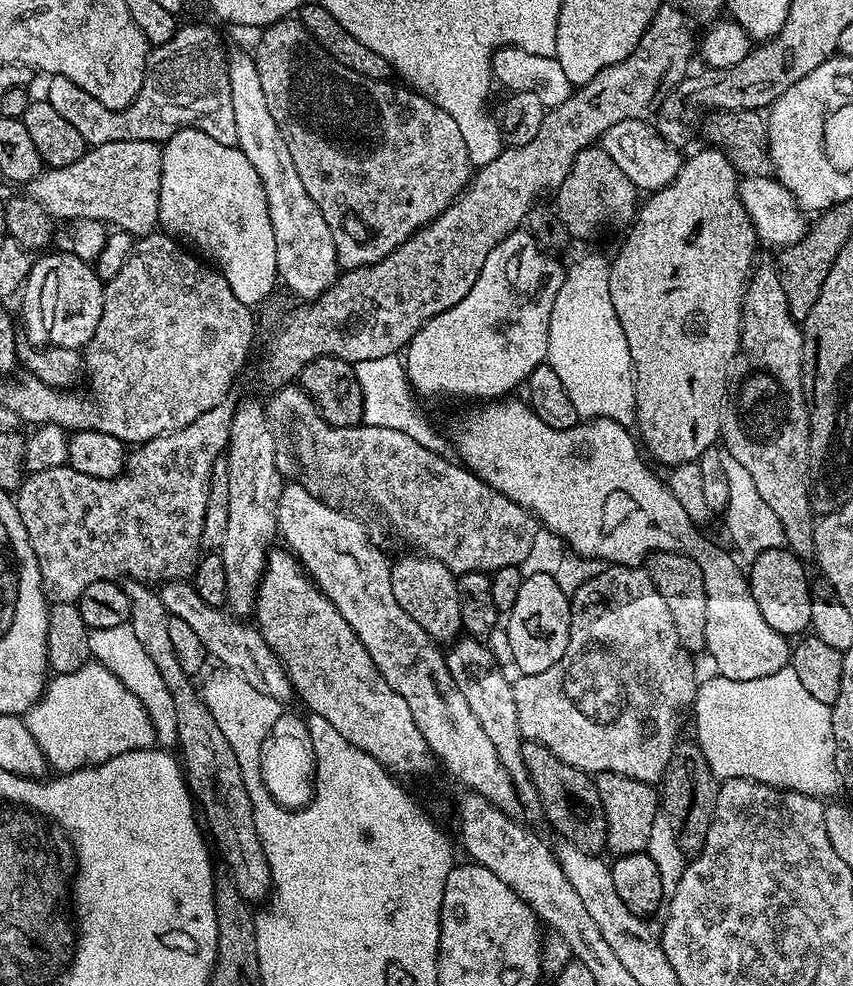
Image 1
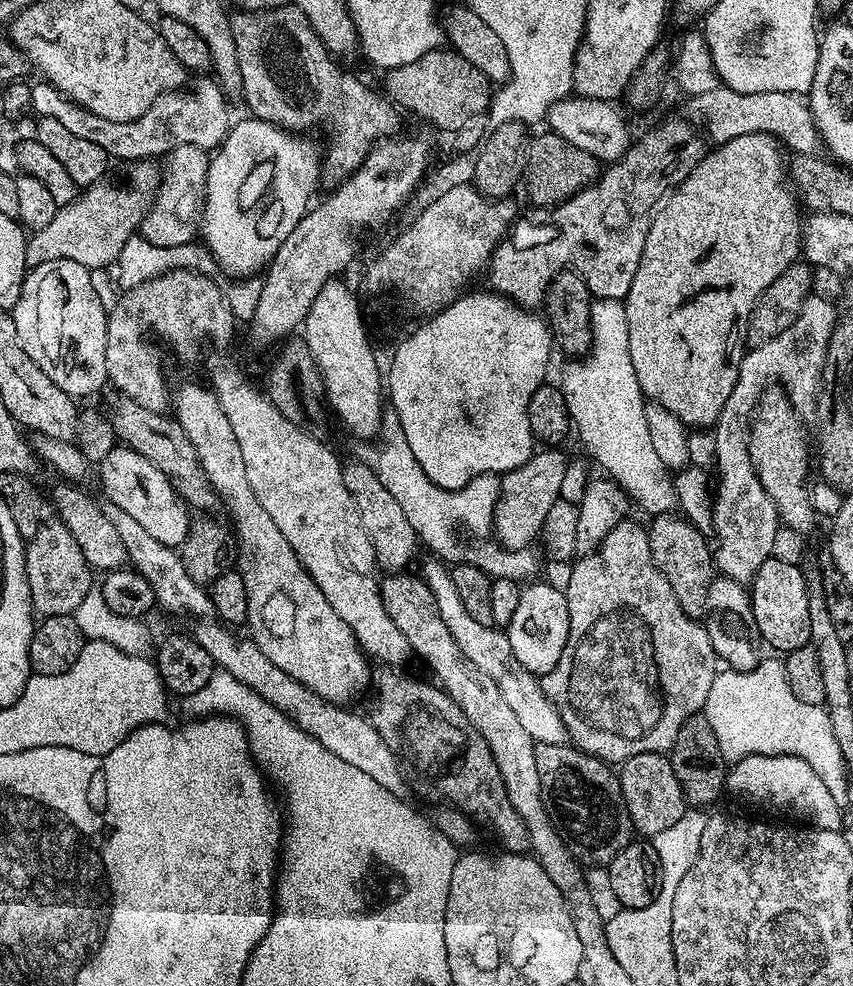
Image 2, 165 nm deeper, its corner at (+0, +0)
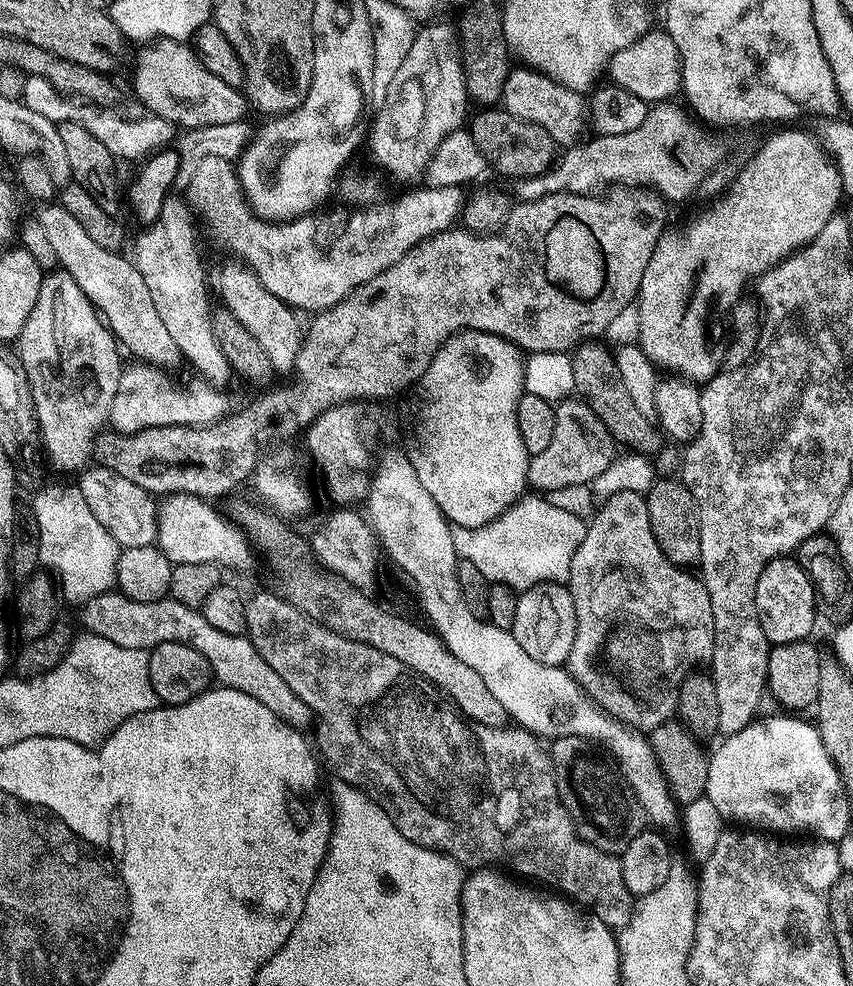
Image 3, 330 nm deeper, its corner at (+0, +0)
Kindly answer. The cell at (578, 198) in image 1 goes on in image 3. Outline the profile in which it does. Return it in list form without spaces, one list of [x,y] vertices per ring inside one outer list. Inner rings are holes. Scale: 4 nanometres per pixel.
[[[489,107],[487,110],[477,111],[470,120],[470,131],[478,150],[482,150],[485,161],[492,164],[504,176],[515,178],[529,178],[541,176],[558,160],[558,146],[542,126],[531,124],[511,116],[509,112],[499,107]]]

